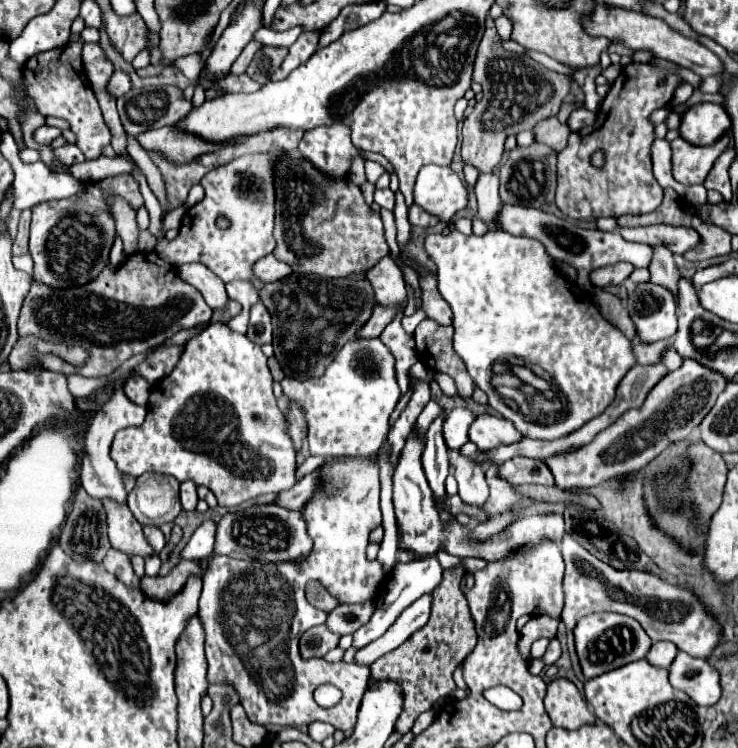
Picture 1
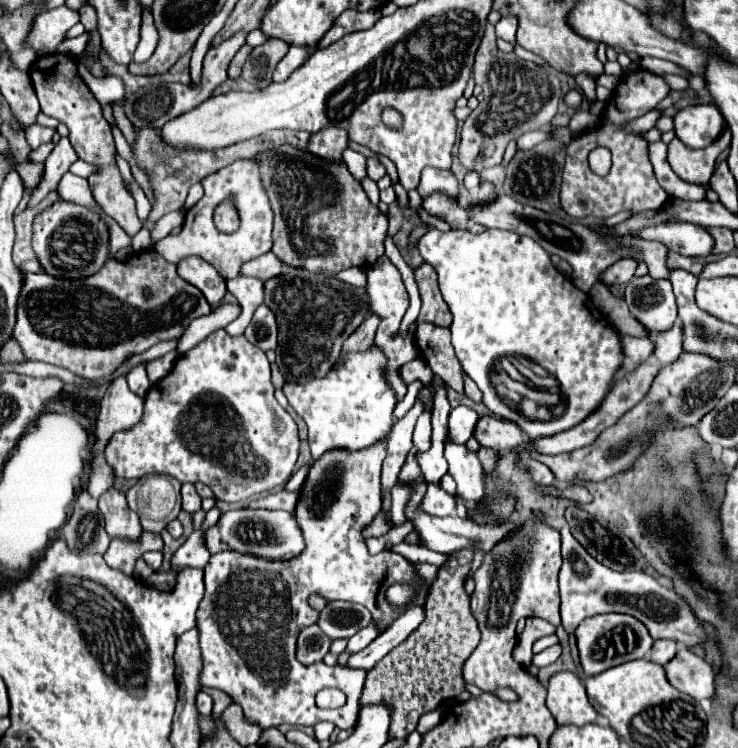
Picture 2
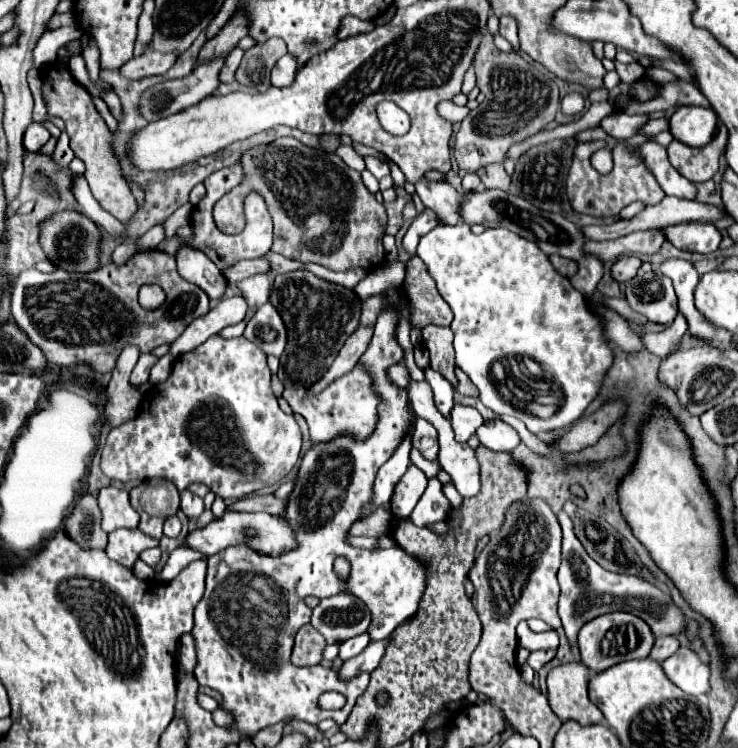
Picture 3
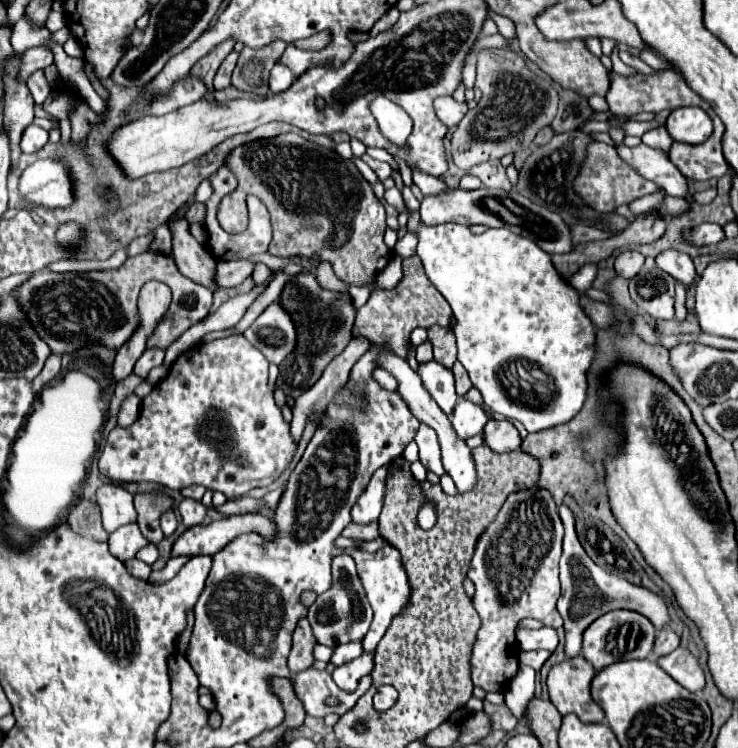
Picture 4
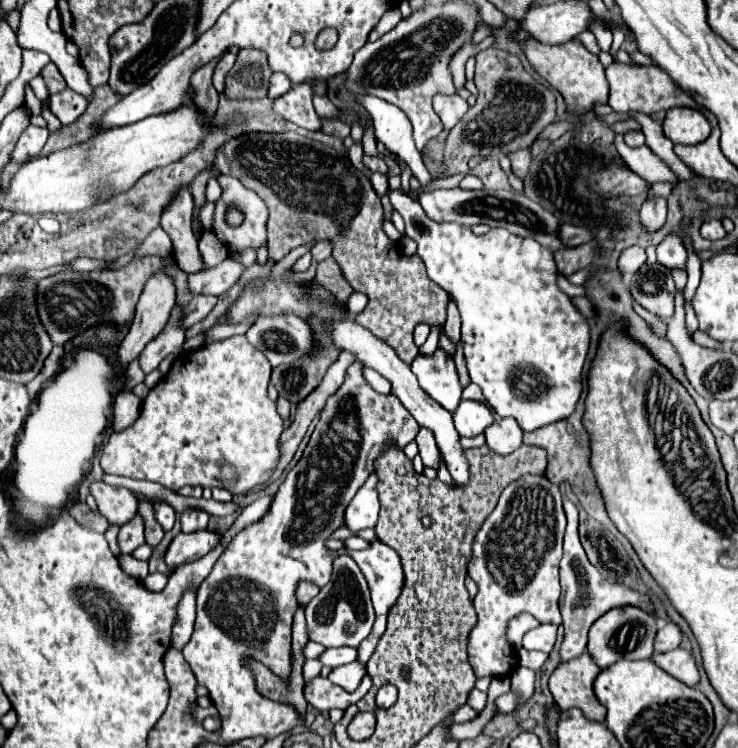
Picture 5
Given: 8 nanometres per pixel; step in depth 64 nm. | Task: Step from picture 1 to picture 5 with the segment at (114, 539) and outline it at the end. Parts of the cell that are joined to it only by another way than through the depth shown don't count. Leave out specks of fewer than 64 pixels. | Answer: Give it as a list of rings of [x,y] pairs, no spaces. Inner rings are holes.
[[[104,482],[90,486],[100,514],[114,526],[122,526],[136,516],[136,496],[128,488],[114,488]]]

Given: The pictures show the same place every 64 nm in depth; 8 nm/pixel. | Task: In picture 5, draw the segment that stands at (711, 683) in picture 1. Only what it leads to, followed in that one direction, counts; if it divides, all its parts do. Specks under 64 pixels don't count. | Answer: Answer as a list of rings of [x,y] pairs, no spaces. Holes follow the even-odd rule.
[[[676,648],[676,650],[664,652],[664,654],[654,654],[652,660],[664,672],[668,672],[676,680],[684,682],[686,686],[696,686],[700,682],[700,672],[698,672],[696,660],[694,660],[692,652],[688,652],[684,648]]]

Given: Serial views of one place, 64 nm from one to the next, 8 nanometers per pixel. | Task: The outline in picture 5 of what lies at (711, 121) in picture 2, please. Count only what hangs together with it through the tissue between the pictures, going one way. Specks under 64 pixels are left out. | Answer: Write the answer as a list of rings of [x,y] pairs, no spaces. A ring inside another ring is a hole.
[[[672,108],[664,118],[664,134],[674,144],[698,144],[710,136],[710,122],[700,110]]]

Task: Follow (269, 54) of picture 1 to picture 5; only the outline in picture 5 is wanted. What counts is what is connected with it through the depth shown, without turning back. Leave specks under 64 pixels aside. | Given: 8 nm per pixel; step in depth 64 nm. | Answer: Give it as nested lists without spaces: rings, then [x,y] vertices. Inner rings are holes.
[[[244,48],[226,76],[226,94],[230,98],[266,98],[270,76],[266,52]]]

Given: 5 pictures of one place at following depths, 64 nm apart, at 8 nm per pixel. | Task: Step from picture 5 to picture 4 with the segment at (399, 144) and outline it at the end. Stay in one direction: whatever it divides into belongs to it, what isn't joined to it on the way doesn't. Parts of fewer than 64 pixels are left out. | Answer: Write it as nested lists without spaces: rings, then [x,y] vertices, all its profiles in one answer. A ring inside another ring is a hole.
[[[380,96],[372,102],[372,114],[376,116],[380,130],[392,140],[392,144],[404,144],[404,138],[408,138],[408,132],[412,132],[412,120],[398,104]],[[414,172],[414,184],[420,188],[424,198],[426,196],[436,196],[436,194],[442,194],[442,192],[450,190],[440,178],[434,178],[434,176],[422,174],[422,172]]]

